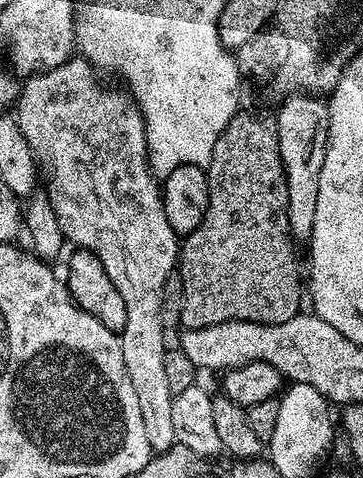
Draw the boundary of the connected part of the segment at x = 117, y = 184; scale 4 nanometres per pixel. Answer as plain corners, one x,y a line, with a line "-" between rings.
66,59
63,60
62,65
56,66
54,69
43,69
31,76
27,76
20,85
20,92
16,102
16,110
18,109
16,118
24,139
33,149
37,164
44,170
44,181
50,184
48,196
52,207
55,209
56,219
59,220
65,240
71,246
87,249
89,253
93,253
98,258
98,262
104,267
108,277
112,279
116,291
120,291
120,299
124,299
124,307
128,311
128,319
124,323
120,334
122,350
124,351
124,367
128,371
128,379
132,379
132,388
135,389
136,399
140,403
140,416
144,418
144,431
148,435
150,448
154,453
163,453
171,449
176,442
174,440
174,428
172,427
172,403
174,402
175,393
168,387
164,372
164,355
168,348
168,342
162,338
164,320
161,315
160,299
161,288
164,287
165,280
168,279
170,273
175,272
178,263
180,237
174,233
171,224
168,223
168,218
164,213
162,190
153,171
150,170
150,154
146,151
146,124
142,118
142,112
138,110
137,101
130,96
125,88
117,87
118,89
113,89
112,86
105,85
97,76
101,77
94,66
89,61
81,59
75,59
75,61

